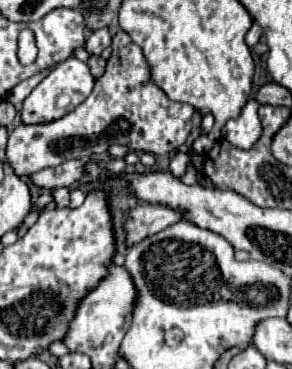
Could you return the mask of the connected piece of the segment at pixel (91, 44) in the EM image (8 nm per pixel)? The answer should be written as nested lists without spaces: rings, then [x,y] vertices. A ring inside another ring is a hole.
[[[100,28],[100,30],[94,30],[90,32],[88,40],[86,40],[86,50],[90,54],[100,54],[104,48],[108,48],[112,44],[112,36],[108,32],[108,28]]]

